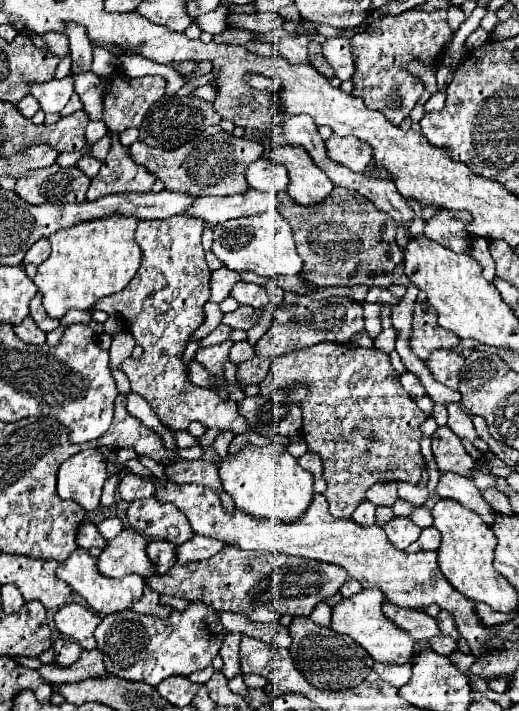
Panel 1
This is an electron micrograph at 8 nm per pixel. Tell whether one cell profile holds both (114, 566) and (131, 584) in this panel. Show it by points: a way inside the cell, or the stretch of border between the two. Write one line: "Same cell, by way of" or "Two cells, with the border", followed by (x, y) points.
Two cells, with the border (98, 558), (97, 567), (107, 577), (121, 578), (125, 575), (135, 574), (140, 575), (140, 578), (145, 578), (146, 580)

